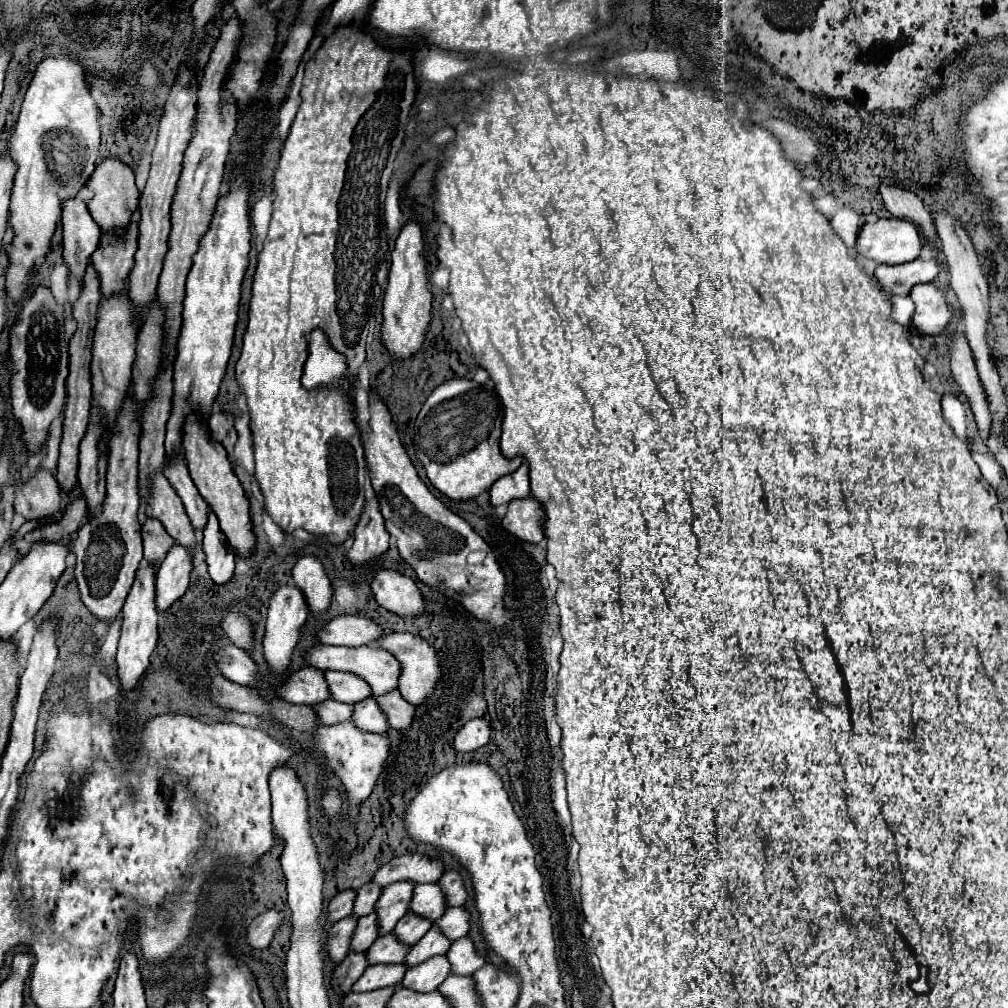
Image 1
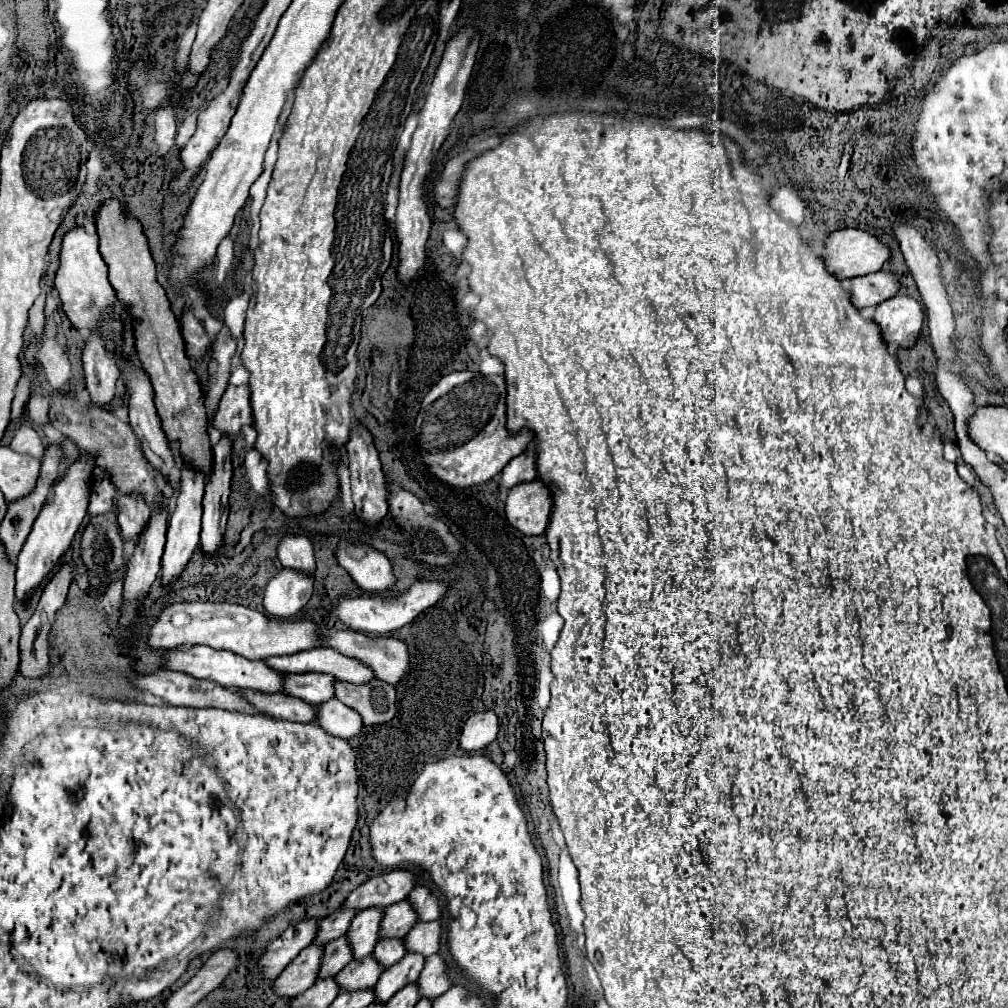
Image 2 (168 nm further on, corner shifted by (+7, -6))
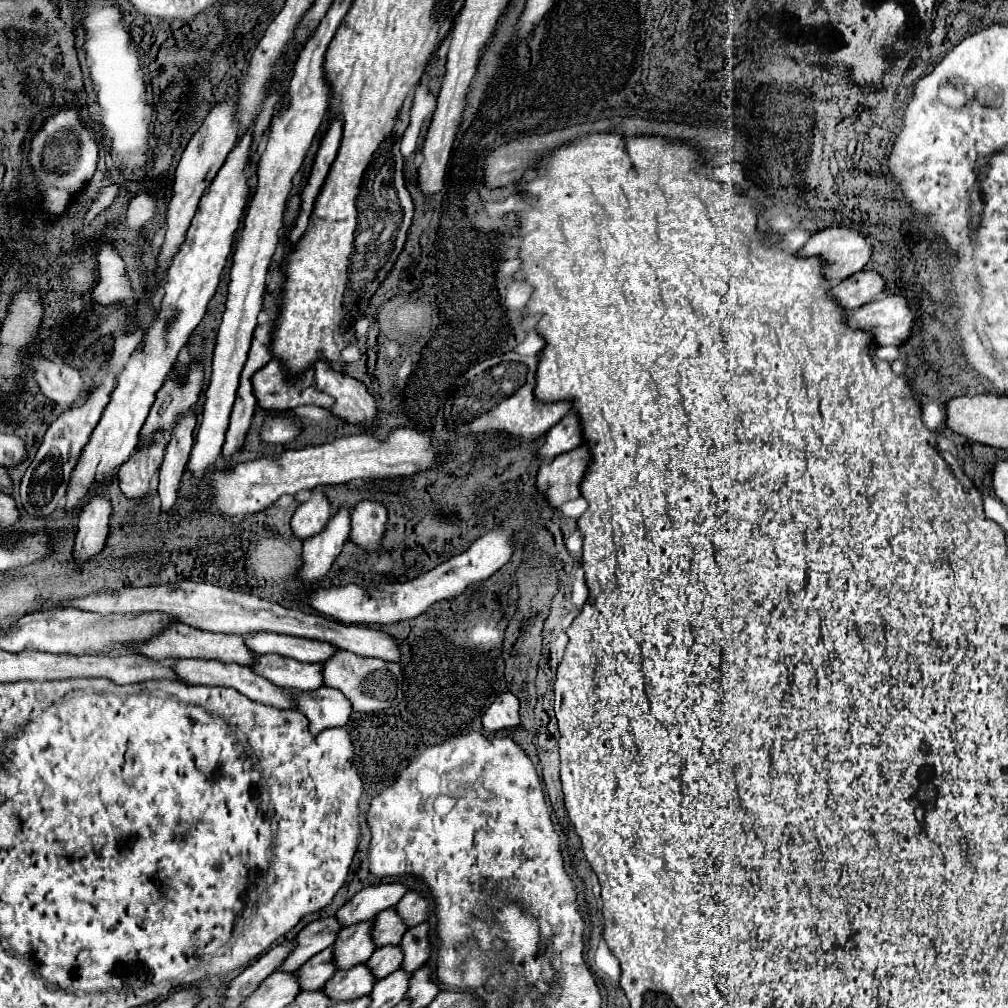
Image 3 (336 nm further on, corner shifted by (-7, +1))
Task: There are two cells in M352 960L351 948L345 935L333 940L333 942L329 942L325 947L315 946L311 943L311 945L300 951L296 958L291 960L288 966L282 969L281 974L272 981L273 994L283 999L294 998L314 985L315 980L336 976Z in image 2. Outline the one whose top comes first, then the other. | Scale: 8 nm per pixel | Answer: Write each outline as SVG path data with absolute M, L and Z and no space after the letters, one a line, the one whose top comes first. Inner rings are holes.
M341 936L324 947L317 979L326 979L336 976L342 968L352 962L351 948L346 936Z
M313 943L297 954L272 981L272 991L278 998L291 999L308 990L317 980L324 947Z

